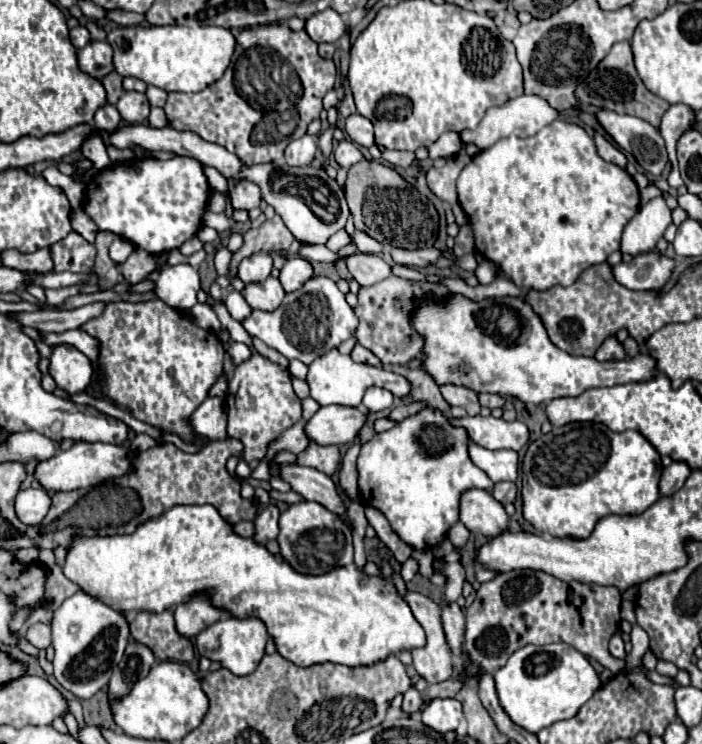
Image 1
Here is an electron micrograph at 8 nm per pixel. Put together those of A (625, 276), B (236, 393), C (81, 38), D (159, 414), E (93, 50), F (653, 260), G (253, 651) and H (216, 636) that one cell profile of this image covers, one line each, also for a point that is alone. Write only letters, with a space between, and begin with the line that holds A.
A F
B
C
D
E
G H

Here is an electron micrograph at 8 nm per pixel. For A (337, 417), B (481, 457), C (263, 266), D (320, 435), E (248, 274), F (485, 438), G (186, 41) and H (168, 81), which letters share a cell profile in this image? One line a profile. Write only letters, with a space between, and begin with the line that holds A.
A D
B
C E
F
G H

